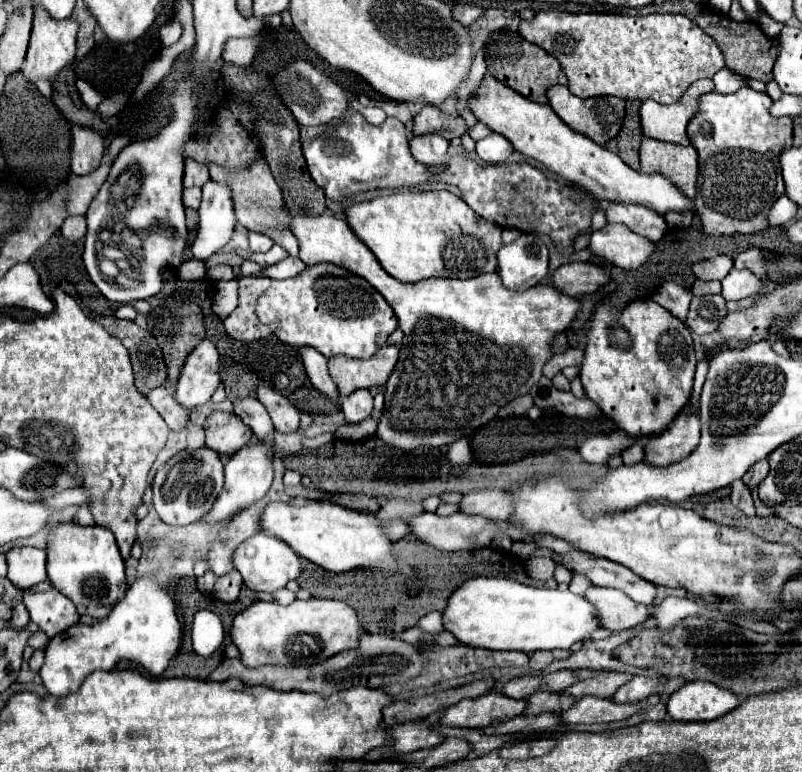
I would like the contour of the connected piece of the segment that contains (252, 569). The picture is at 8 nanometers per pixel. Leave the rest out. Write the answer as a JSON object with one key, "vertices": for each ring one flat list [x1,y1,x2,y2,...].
{"vertices":[[253,535,243,541,233,555,235,569,243,575,243,583,253,591,279,591,287,587,289,581,295,581,303,573,303,557,299,557,285,541,279,541,271,535]]}

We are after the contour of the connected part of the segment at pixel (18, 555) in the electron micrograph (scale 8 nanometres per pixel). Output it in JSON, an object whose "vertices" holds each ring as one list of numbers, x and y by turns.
{"vertices":[[13,547,5,553,9,565,9,581,19,589,29,589,41,581,47,581,47,553,37,547]]}

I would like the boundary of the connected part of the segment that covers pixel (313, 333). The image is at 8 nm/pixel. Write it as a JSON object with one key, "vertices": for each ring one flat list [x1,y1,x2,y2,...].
{"vertices":[[331,263,305,267,303,273,291,279,283,279,283,281,273,279,271,287,259,297,255,311,259,321,263,321,263,325,277,323,273,335,279,341,293,347,313,347,319,353,323,353,327,359,337,355,345,355,349,359,369,359,375,355,377,349,385,345,387,337,397,329,397,317,393,309,387,305,387,301,365,279]]}

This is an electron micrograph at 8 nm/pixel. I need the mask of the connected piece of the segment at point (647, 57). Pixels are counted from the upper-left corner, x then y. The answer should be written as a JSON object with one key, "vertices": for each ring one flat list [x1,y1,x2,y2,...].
{"vertices":[[539,11,535,19,521,21,519,33,529,43,539,45,549,55,553,55,568,79,568,88,574,95,583,99,595,96,611,95,629,99,629,101,645,101,653,99,661,105,675,103,691,83,703,77,713,77,719,69,725,67,723,53,711,41,707,33,703,33,693,21,685,15,607,15,607,13,561,13,561,11]]}

